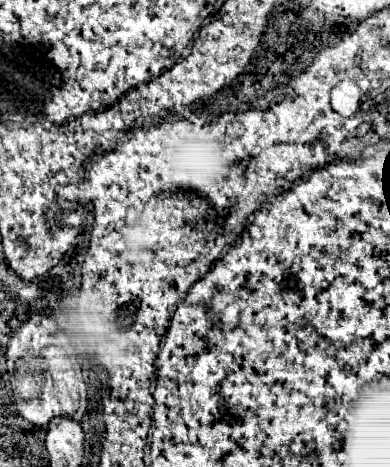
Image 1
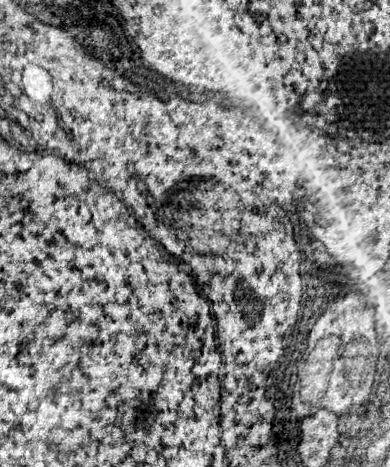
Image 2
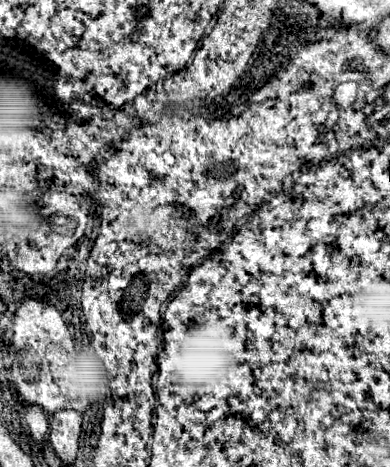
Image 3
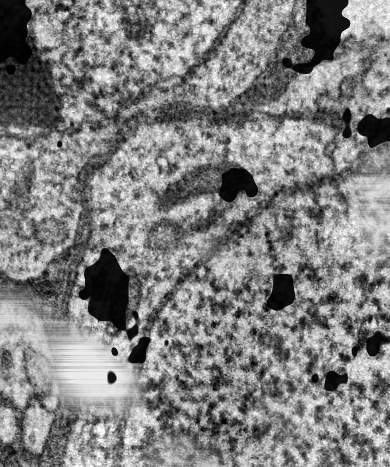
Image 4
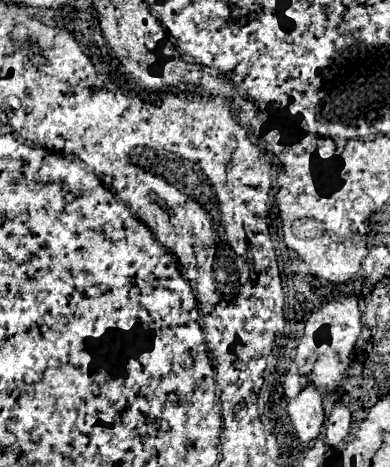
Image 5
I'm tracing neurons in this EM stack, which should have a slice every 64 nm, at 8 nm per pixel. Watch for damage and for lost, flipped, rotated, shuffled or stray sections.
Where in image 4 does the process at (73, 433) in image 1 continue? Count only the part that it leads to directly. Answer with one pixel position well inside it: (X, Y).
(36, 425)

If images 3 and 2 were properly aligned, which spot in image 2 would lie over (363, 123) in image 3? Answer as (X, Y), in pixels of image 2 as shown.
(23, 117)

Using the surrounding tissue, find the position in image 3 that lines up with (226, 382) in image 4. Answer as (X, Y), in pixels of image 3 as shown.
(253, 361)

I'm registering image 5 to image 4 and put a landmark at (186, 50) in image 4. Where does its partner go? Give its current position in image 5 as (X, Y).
(193, 33)

